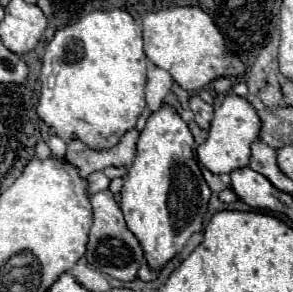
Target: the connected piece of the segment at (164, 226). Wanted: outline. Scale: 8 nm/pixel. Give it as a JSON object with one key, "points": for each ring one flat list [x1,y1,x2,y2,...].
{"points":[[161,105,151,113,139,135,137,157,127,171,121,189,121,211,127,227,139,239,151,269,161,269,171,261,191,235,203,227,203,215,207,213,211,191,193,155,193,143,187,123,171,105]]}

